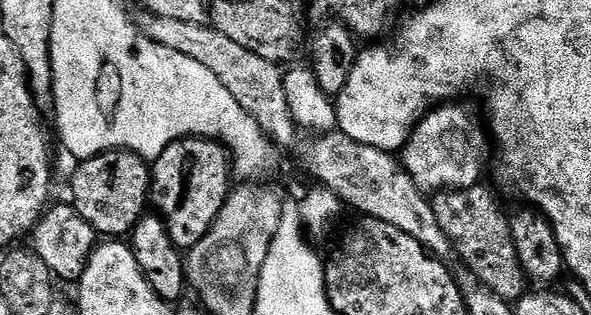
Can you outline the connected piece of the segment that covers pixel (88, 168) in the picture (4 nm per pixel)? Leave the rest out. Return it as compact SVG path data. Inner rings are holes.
M119 150L117 152L102 152L90 160L81 161L77 167L74 177L70 180L71 198L69 197L69 199L72 201L74 211L78 213L80 218L84 218L84 222L88 222L94 227L95 233L102 235L103 232L106 235L103 237L129 237L148 208L151 165L134 152Z

